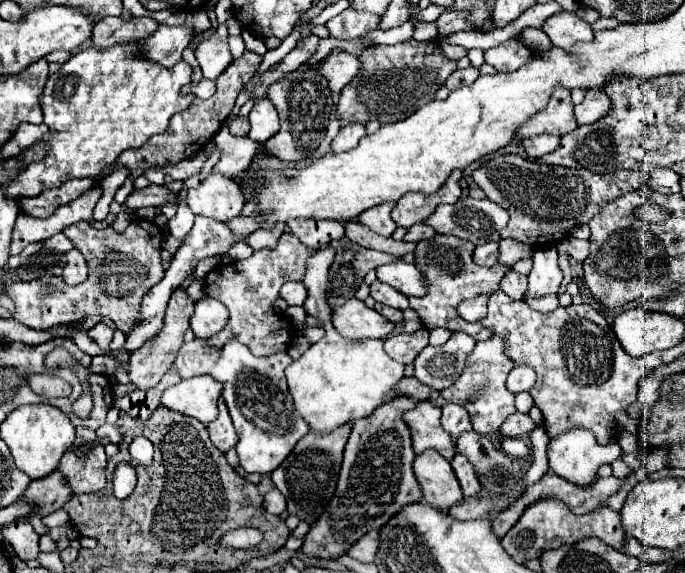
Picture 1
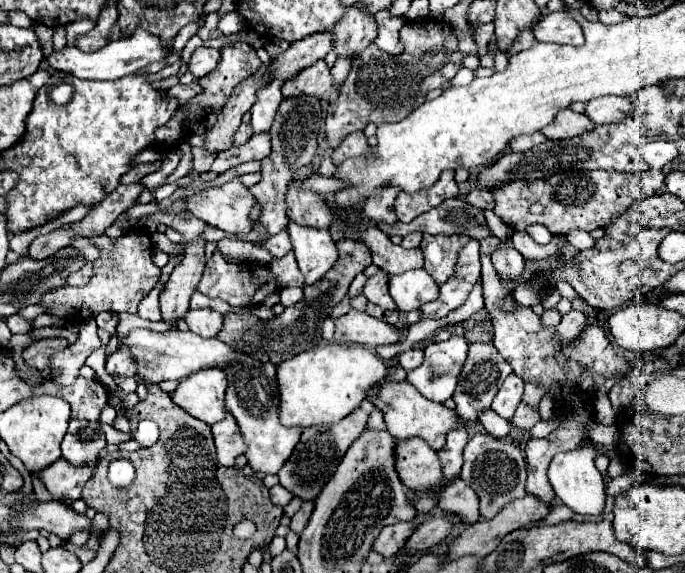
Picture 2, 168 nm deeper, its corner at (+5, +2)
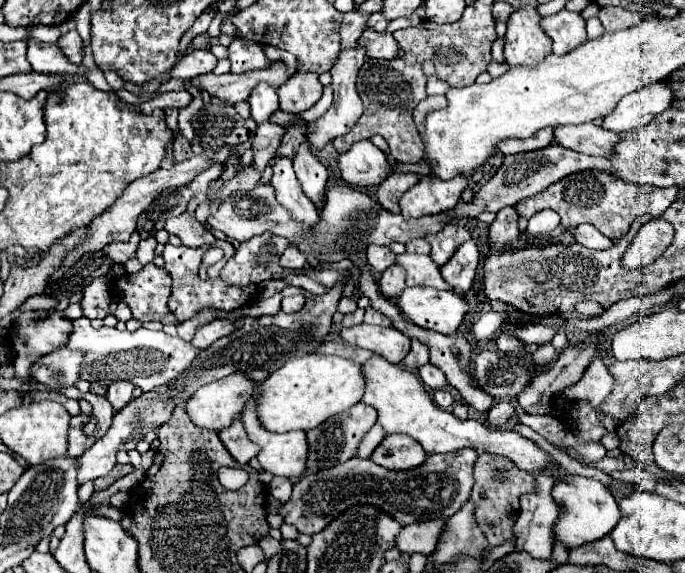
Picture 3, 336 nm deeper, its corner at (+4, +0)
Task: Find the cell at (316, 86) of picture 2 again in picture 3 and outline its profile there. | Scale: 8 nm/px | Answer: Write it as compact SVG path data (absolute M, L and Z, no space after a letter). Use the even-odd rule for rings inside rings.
M297 72L297 76L293 76L285 84L281 84L281 88L277 88L279 108L283 112L291 112L291 114L303 112L321 98L321 90L323 90L323 86L321 86L317 74Z

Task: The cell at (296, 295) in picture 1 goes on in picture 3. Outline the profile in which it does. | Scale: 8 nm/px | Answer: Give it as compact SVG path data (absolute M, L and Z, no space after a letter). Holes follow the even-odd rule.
M293 296L293 298L283 298L281 310L285 312L299 312L305 306L305 296Z

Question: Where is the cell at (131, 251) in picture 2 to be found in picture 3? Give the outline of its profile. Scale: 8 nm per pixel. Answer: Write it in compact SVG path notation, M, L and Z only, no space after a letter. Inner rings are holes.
M147 264L141 272L127 274L119 282L115 282L113 290L119 298L123 298L129 304L133 318L141 322L159 320L161 324L179 326L179 320L167 308L171 280L165 268Z

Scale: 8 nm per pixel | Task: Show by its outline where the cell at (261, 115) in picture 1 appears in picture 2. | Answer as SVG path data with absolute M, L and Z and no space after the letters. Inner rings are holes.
M272 80L264 90L260 90L250 114L252 114L252 128L254 134L268 132L274 120L274 114L282 102L282 86L284 80Z

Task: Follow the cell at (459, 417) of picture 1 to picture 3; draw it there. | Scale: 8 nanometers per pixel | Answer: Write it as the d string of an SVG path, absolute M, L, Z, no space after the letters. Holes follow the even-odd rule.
M465 448L453 454L431 454L421 466L401 472L381 468L369 458L353 456L343 464L335 464L333 468L303 476L293 486L293 494L289 502L283 504L279 514L287 524L293 524L303 534L321 532L331 524L331 520L359 504L383 510L401 526L435 518L451 518L457 508L469 500L475 460L477 452L473 448Z

